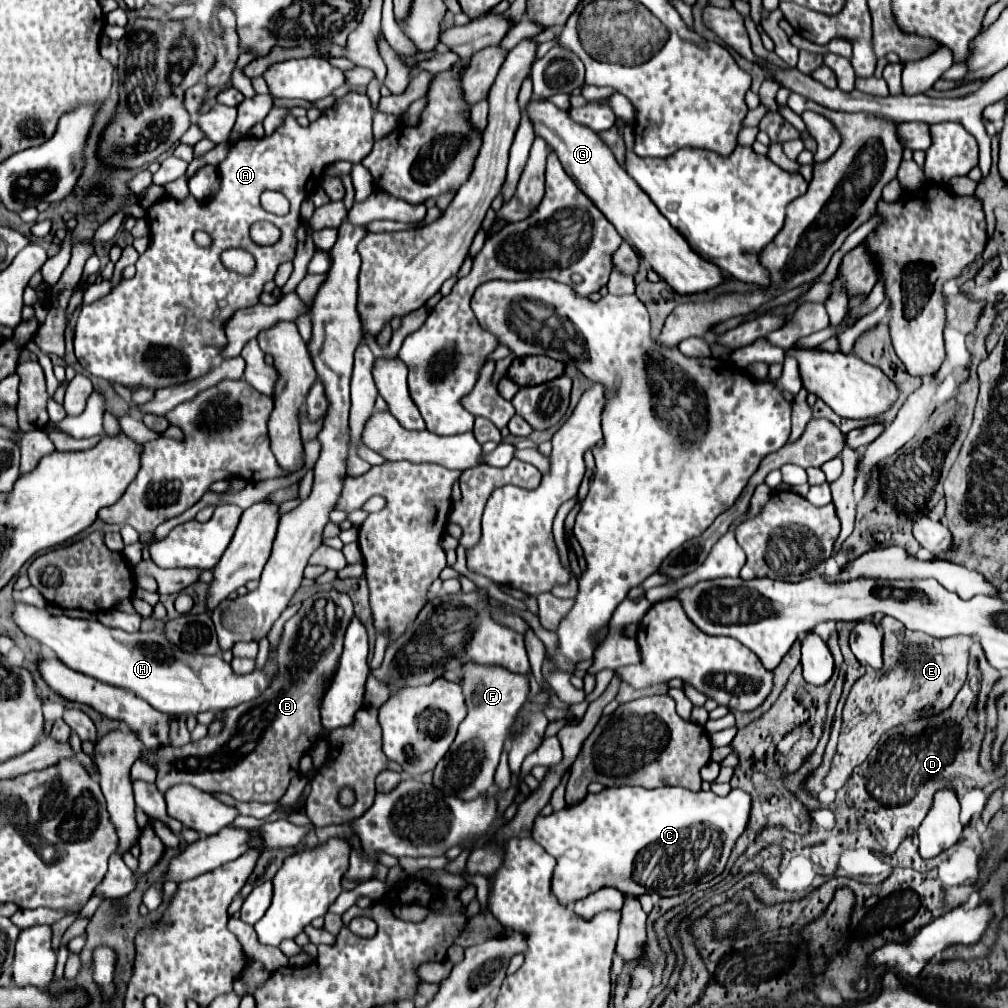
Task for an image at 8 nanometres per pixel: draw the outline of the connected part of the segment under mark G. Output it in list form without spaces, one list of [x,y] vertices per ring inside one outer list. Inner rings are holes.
[[[532,97],[526,105],[526,115],[534,127],[534,135],[542,137],[550,151],[556,153],[564,171],[574,179],[578,189],[592,199],[592,203],[608,217],[616,227],[620,237],[642,257],[652,269],[676,291],[676,293],[696,293],[720,285],[720,269],[700,255],[696,255],[686,239],[660,215],[652,199],[640,191],[640,187],[626,175],[624,167],[614,159],[608,145],[598,133],[570,119],[568,111],[558,109],[546,99]]]

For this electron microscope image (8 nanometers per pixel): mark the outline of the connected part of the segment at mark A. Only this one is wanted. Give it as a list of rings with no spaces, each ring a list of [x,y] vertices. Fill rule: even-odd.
[[[350,91],[344,97],[336,99],[334,105],[330,109],[324,109],[322,115],[308,127],[300,127],[296,119],[288,115],[284,125],[272,137],[264,137],[264,139],[246,137],[246,139],[236,141],[230,147],[228,157],[218,165],[222,183],[220,183],[220,193],[212,201],[198,203],[190,195],[186,201],[176,201],[168,197],[164,201],[154,203],[146,211],[152,243],[146,249],[146,253],[140,255],[136,263],[136,275],[128,281],[118,283],[108,295],[94,301],[92,305],[80,307],[80,317],[76,323],[76,337],[74,337],[74,351],[76,351],[76,359],[82,365],[82,369],[110,383],[120,383],[126,387],[140,385],[140,387],[154,389],[154,391],[206,375],[216,363],[224,347],[224,341],[226,341],[224,331],[222,331],[224,321],[232,317],[234,311],[256,305],[264,283],[272,281],[276,275],[276,269],[282,263],[292,261],[292,257],[296,255],[296,245],[298,245],[296,229],[302,225],[300,205],[302,205],[302,199],[306,199],[310,191],[314,189],[316,179],[320,181],[324,169],[332,161],[360,163],[372,151],[372,145],[374,145],[372,117],[374,117],[374,107],[368,95],[362,95],[356,91]],[[266,189],[282,191],[288,197],[290,201],[288,215],[276,217],[262,209],[260,195]],[[262,219],[274,223],[282,231],[282,237],[278,243],[264,247],[264,245],[256,245],[250,239],[248,235],[250,225]],[[198,229],[210,233],[210,237],[214,239],[208,249],[202,249],[194,243],[192,235]],[[230,247],[242,247],[254,253],[256,271],[252,275],[238,275],[234,271],[228,271],[222,265],[220,253]]]

